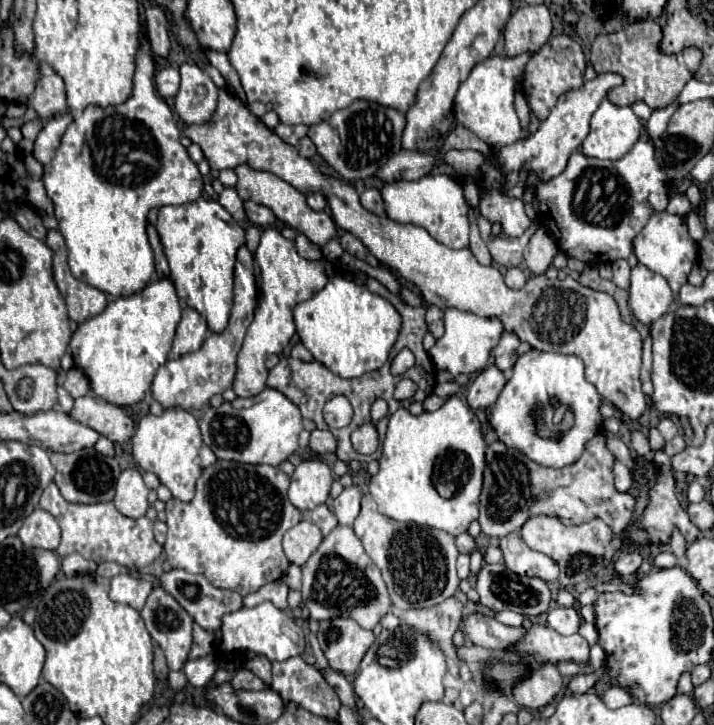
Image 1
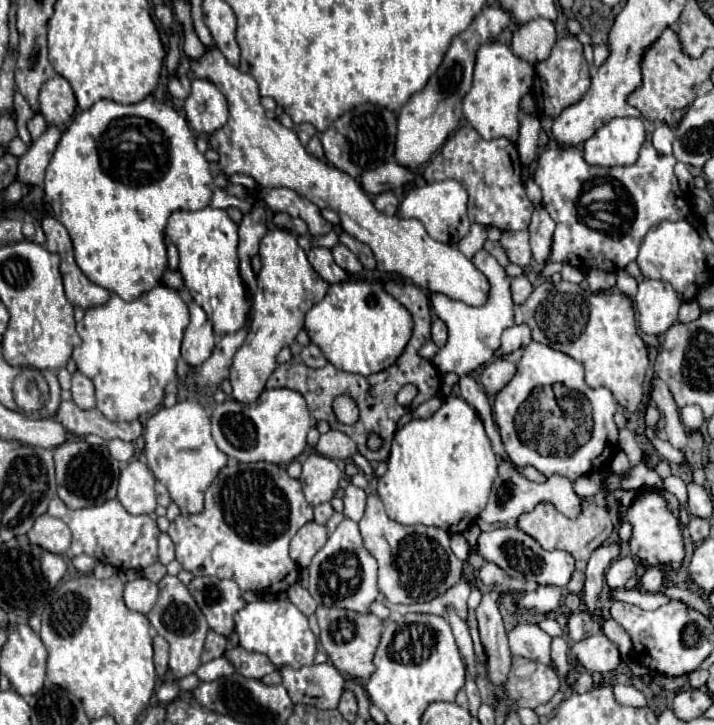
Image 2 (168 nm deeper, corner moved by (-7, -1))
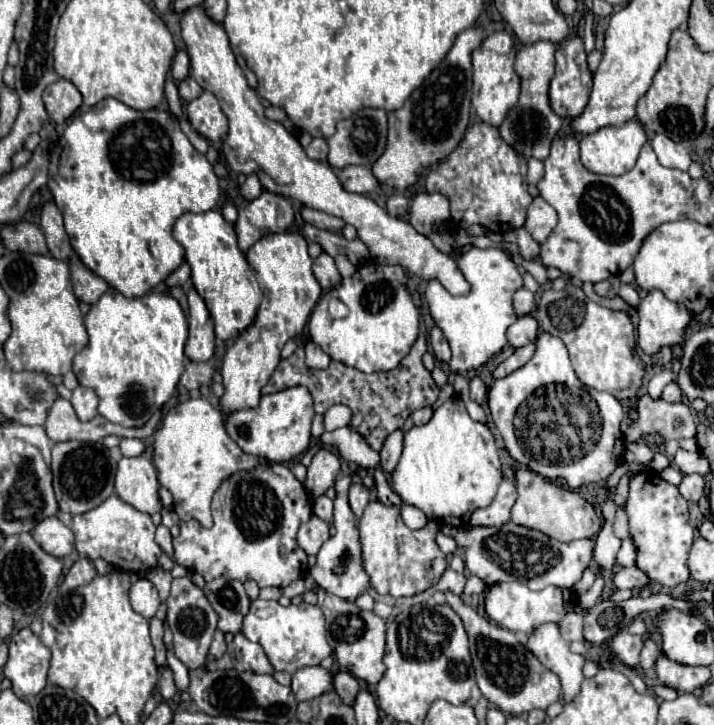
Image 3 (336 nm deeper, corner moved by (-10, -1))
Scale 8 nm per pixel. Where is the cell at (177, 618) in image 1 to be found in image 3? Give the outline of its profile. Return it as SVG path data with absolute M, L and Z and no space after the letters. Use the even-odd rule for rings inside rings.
M174 578L172 580L172 592L168 598L168 624L174 634L174 654L176 658L186 664L188 670L196 670L204 666L206 654L218 624L218 614L206 600L206 594L202 588L194 586L190 578Z

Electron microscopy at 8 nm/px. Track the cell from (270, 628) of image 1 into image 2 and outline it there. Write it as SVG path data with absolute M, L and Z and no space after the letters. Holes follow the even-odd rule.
M279 598L275 602L251 602L243 610L235 614L235 632L239 636L239 644L249 652L261 652L269 656L269 660L281 668L281 666L293 666L301 668L307 664L313 664L315 652L317 652L317 638L309 630L307 616L301 614L287 598Z

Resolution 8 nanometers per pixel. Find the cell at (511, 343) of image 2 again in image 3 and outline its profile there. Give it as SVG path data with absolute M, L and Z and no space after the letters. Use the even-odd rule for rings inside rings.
M526 314L526 316L520 316L510 328L508 328L508 342L510 346L514 348L520 348L520 346L526 346L530 342L534 342L538 338L538 322Z

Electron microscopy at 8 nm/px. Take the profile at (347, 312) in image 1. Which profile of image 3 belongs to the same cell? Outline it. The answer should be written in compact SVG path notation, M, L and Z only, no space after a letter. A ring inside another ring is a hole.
M366 264L356 270L354 276L342 278L342 282L324 294L312 310L308 332L310 338L332 358L362 372L394 370L400 360L410 352L418 338L420 308L414 304L408 290L408 272L402 266ZM338 298L348 306L346 318L330 318L328 300Z

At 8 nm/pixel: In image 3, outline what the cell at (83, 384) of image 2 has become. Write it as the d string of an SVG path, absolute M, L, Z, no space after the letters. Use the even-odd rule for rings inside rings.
M78 386L74 392L72 392L72 398L70 398L74 410L76 410L76 416L82 420L82 422L88 422L92 420L98 412L98 398L94 394L94 390L90 388L84 388L84 386Z

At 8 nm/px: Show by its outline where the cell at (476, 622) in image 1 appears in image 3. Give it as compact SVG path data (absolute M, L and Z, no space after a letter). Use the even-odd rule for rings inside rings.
M542 624L526 642L526 648L562 682L564 700L570 702L578 696L584 680L584 656L574 654L570 644L562 638L558 624Z

